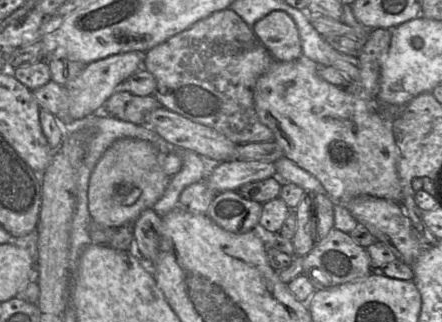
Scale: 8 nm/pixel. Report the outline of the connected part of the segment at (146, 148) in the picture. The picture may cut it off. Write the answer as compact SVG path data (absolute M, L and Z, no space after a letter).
M136 138L118 139L105 151L89 179L88 209L93 222L106 227L132 226L144 210L154 208L170 180L158 162L159 152L152 143Z

